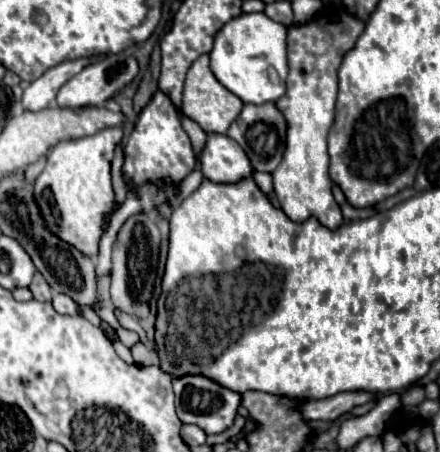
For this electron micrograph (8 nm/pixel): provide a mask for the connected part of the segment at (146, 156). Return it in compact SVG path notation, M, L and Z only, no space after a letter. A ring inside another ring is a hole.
M160 89L152 95L148 105L142 109L138 123L124 147L124 177L146 183L148 179L168 179L172 183L180 183L196 165L190 139L180 123L180 111L174 107L172 99Z

